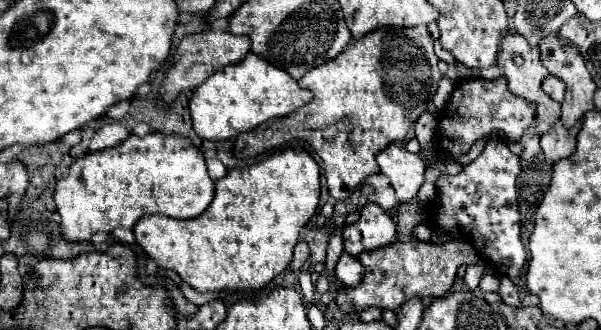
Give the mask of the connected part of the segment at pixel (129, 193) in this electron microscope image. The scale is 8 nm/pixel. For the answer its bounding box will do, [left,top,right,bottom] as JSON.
[55,132,213,242]

